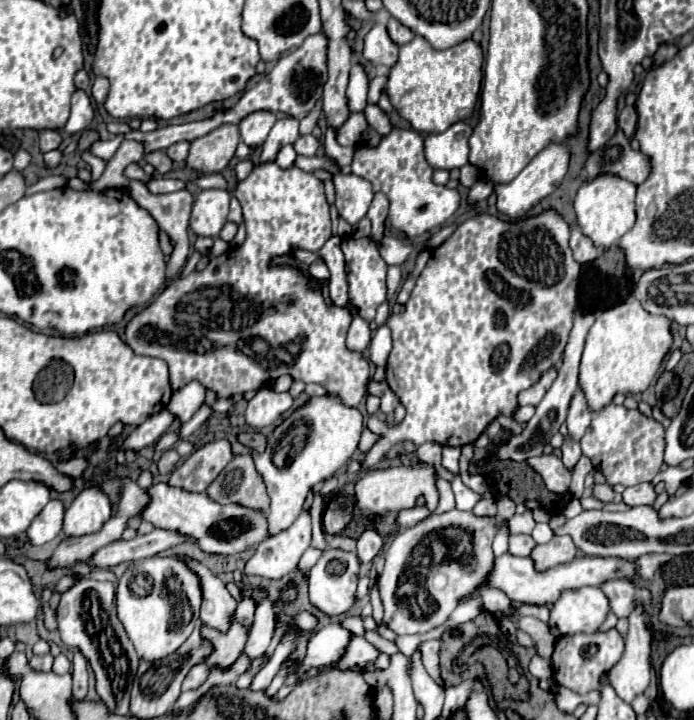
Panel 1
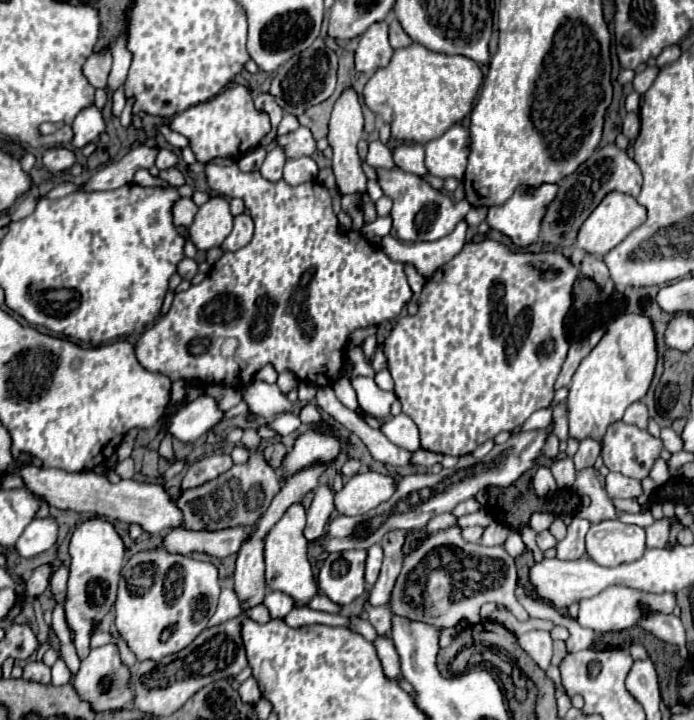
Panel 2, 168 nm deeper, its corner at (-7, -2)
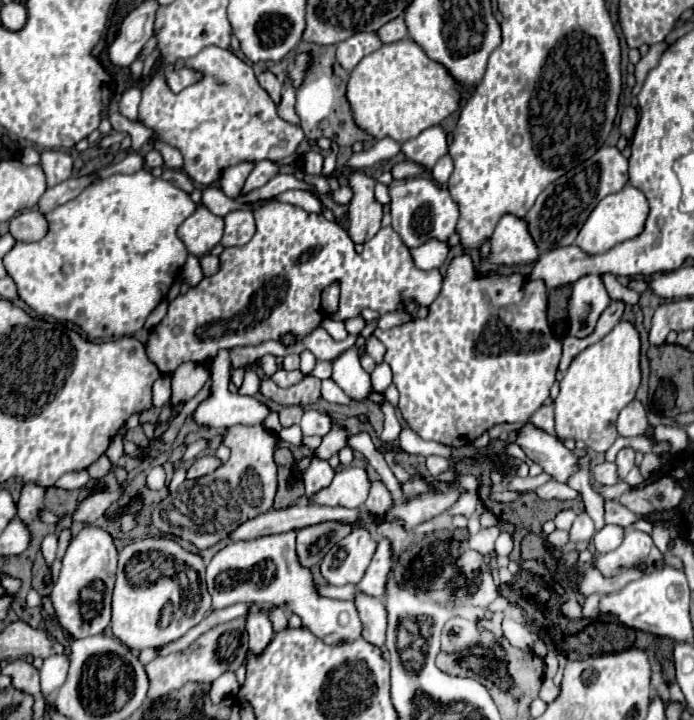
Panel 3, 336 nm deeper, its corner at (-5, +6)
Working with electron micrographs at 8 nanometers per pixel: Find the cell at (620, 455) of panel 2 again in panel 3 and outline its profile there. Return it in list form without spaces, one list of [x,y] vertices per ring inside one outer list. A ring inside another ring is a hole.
[[[620,449],[616,455],[616,465],[618,465],[618,475],[620,479],[624,479],[628,475],[628,471],[634,467],[634,457],[636,451],[634,449]]]

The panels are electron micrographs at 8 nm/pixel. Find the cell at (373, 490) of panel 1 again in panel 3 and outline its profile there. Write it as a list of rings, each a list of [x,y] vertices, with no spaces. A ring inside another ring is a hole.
[[[346,467],[336,471],[330,487],[322,489],[316,493],[310,503],[318,505],[328,505],[328,507],[348,507],[348,509],[358,509],[364,505],[370,493],[370,477],[366,469],[360,467]]]

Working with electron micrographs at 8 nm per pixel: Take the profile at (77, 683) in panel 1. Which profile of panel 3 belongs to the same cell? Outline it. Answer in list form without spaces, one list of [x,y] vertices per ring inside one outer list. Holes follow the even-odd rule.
[[[86,525],[72,537],[66,555],[62,559],[62,571],[58,583],[52,587],[52,603],[60,623],[74,637],[90,637],[102,633],[110,625],[110,601],[116,579],[118,551],[112,535],[96,525]]]

